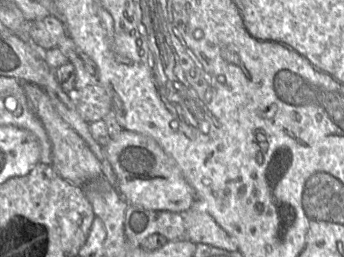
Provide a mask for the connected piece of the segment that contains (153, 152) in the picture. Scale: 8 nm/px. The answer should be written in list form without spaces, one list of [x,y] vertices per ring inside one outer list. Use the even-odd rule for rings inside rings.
[[[122,130],[104,147],[105,157],[116,176],[116,189],[130,206],[139,206],[147,210],[184,213],[196,201],[192,186],[184,178],[176,161],[168,155],[159,144],[149,136]]]

